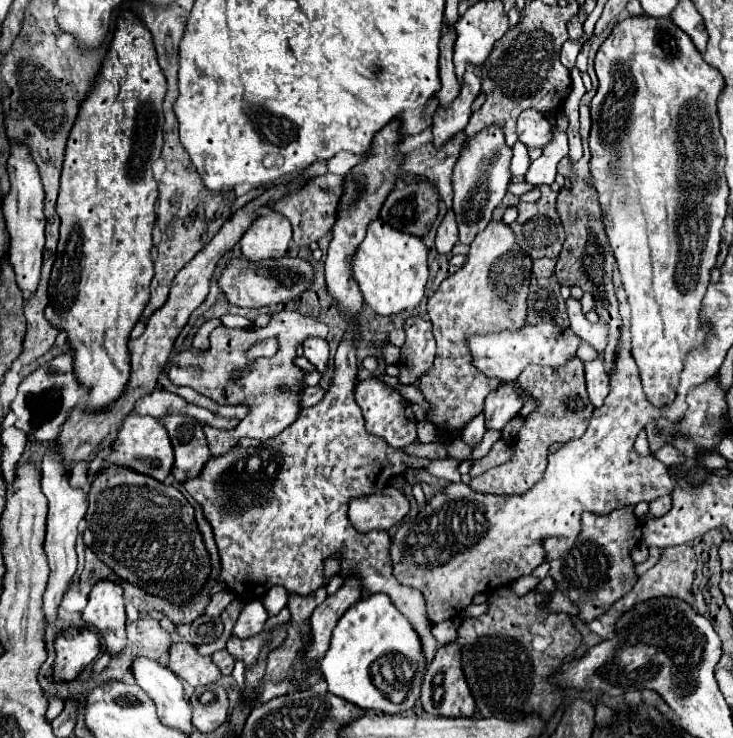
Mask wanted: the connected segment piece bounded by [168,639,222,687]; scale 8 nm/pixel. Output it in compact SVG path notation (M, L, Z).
M184 639L174 641L170 645L170 661L168 669L174 671L180 679L188 681L192 687L208 685L220 679L218 667L214 667L212 657L204 657L196 651L196 647Z

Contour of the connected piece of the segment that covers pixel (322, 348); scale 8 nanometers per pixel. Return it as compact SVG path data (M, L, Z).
M306 339L304 343L304 357L316 367L316 371L326 373L326 363L328 363L328 343L324 339Z

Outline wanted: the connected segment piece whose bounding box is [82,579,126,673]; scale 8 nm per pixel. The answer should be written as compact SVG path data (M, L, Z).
M102 579L98 581L90 595L88 595L88 605L82 611L82 619L92 625L102 637L110 637L110 645L106 645L106 651L94 665L94 673L100 673L112 653L118 653L126 645L126 613L124 613L124 597L122 597L122 587L114 581Z

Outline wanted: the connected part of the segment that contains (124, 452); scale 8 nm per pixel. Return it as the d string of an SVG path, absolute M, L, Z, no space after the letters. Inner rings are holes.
M128 415L122 421L122 425L118 429L118 435L112 441L110 447L112 447L112 453L100 465L102 471L108 469L110 465L116 465L116 467L132 469L132 471L142 473L142 475L150 475L150 477L154 477L158 481L164 481L170 475L170 469L172 469L172 463L174 463L174 453L172 453L166 429L154 417Z

